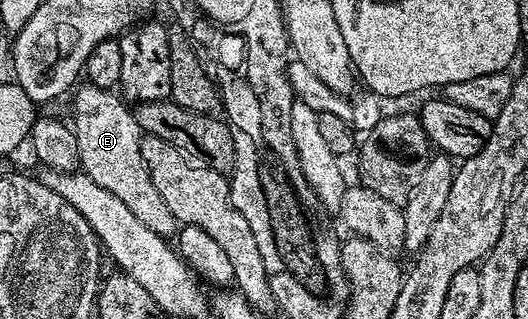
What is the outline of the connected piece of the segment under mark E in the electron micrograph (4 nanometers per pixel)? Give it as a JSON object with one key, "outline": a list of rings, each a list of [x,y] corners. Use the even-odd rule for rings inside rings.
{"outline":[[[89,84],[79,85],[73,91],[73,98],[72,125],[76,144],[80,148],[78,161],[81,169],[92,180],[96,180],[100,188],[108,188],[112,196],[120,196],[120,200],[132,211],[132,216],[140,220],[140,224],[152,228],[152,232],[157,234],[173,235],[176,223],[172,212],[168,212],[168,204],[164,204],[160,192],[156,192],[156,184],[152,184],[140,156],[140,142],[144,133],[134,118],[134,110],[114,90]]]}

